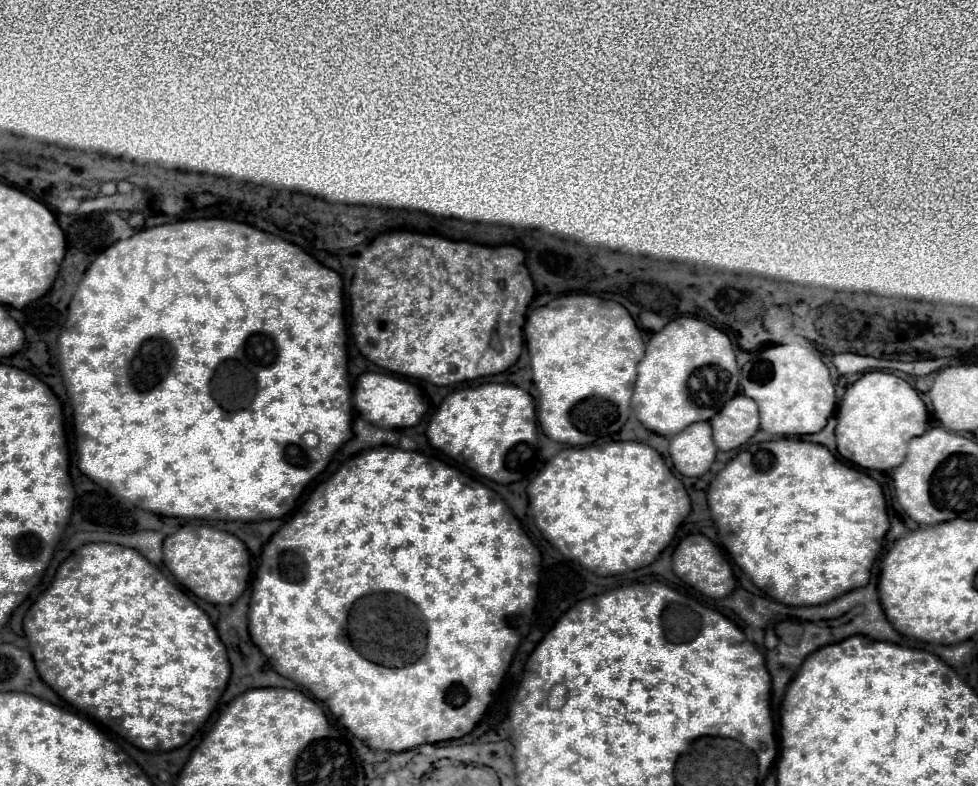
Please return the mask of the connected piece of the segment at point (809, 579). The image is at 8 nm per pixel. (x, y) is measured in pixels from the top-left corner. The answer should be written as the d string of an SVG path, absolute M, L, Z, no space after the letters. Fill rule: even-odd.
M796 438L750 444L736 454L712 480L708 506L730 558L758 588L766 588L787 606L824 604L866 586L890 526L883 491L876 480L860 469L838 462L824 446Z

